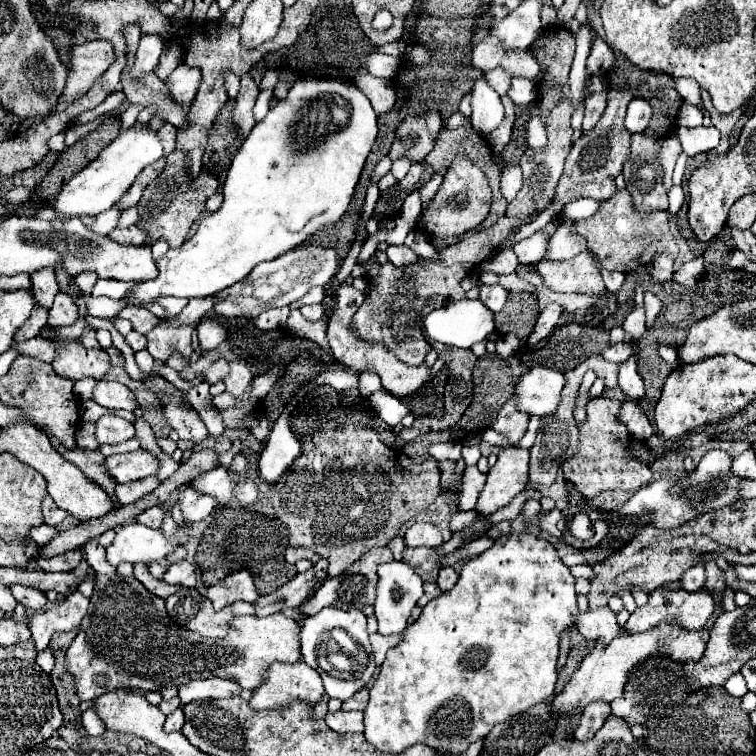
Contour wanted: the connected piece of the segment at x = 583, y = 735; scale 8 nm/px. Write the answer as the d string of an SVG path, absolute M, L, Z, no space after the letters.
M604 701L590 703L590 707L584 709L584 713L582 713L582 719L580 719L578 729L574 731L574 737L578 741L592 739L594 733L604 725L608 715L610 715L610 705L608 703L604 703Z

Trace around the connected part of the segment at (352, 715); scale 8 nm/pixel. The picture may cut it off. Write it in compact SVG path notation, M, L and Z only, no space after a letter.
M340 709L336 713L326 713L324 721L332 731L338 731L338 733L362 733L362 729L364 729L360 711L346 713Z

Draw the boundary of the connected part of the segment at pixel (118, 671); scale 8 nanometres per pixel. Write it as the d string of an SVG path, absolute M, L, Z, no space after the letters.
M96 575L88 613L82 619L76 639L66 651L66 669L76 677L78 697L82 701L96 699L118 687L156 691L164 687L178 687L194 677L212 677L212 675L236 681L242 689L254 689L256 685L260 685L270 663L274 661L294 663L300 659L300 625L294 619L288 619L280 613L274 613L270 617L234 617L230 621L230 629L224 639L210 639L210 637L206 639L198 633L190 633L188 629L178 627L176 623L172 625L166 613L168 611L164 599L152 595L138 581L134 583L128 583L126 579L112 581L108 575Z

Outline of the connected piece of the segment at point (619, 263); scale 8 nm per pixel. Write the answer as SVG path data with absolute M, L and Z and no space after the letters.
M626 189L616 191L614 197L610 197L608 201L602 201L600 211L596 215L576 221L576 233L586 237L588 249L594 255L598 255L600 265L608 271L630 273L630 271L650 263L652 257L662 251L670 253L672 259L676 259L676 255L678 255L678 247L668 229L668 213L666 211L640 213L634 207L632 197Z

